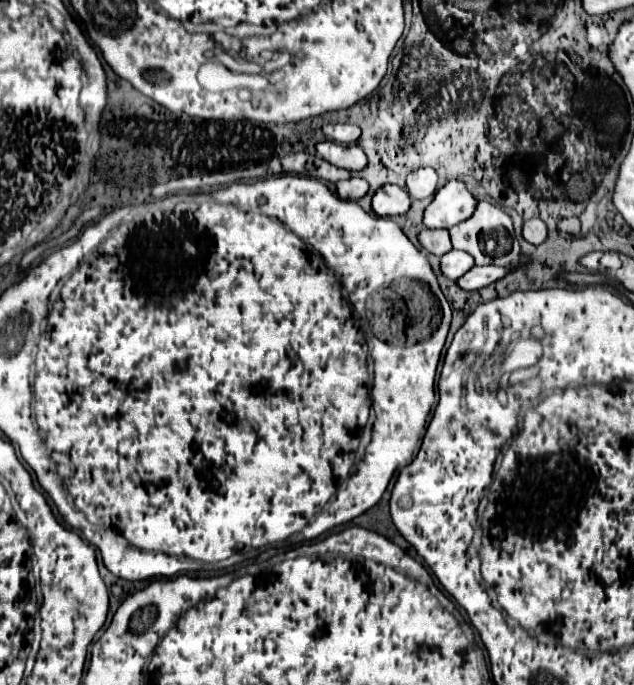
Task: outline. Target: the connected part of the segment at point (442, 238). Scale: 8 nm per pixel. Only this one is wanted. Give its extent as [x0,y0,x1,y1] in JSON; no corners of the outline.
[417,229,451,255]

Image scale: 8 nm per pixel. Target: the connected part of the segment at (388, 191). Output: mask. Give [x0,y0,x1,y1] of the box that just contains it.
[373,185,411,217]

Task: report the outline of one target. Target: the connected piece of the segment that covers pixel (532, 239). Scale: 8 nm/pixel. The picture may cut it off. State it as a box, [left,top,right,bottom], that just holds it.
[523,219,547,245]

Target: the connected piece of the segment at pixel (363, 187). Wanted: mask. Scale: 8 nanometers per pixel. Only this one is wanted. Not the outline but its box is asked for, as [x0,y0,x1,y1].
[337,177,369,201]

